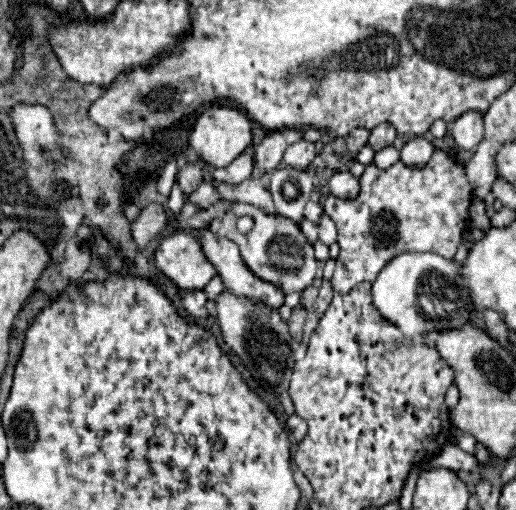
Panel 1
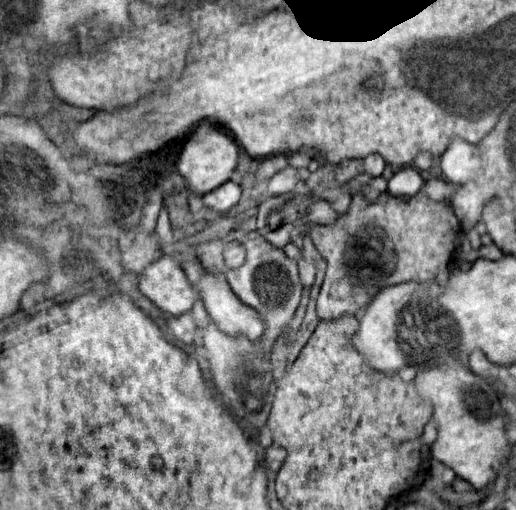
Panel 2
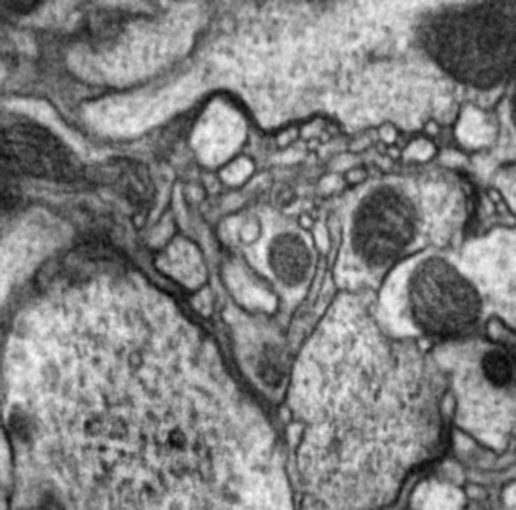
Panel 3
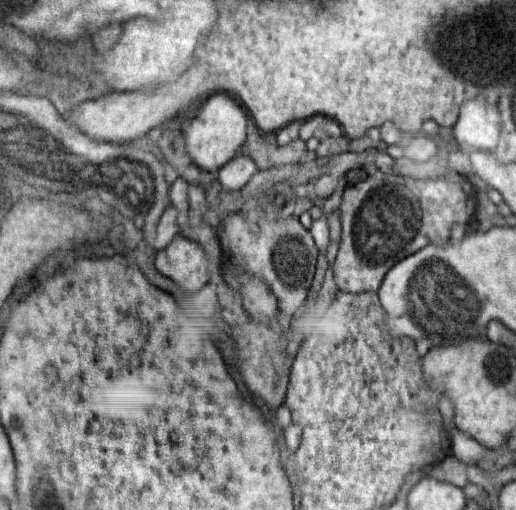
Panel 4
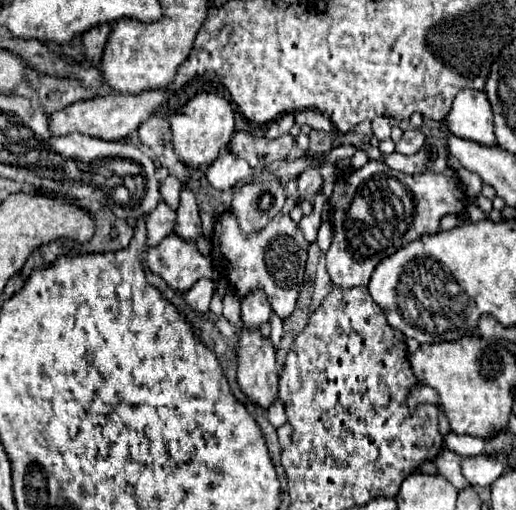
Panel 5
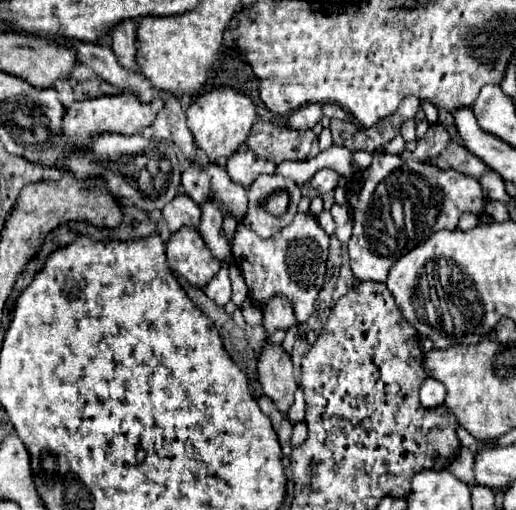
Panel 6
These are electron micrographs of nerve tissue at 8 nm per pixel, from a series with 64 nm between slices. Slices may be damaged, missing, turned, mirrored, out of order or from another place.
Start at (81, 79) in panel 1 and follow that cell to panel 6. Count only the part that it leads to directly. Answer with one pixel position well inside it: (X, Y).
(175, 54)

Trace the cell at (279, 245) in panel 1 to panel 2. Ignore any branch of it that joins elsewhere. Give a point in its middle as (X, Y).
(268, 280)

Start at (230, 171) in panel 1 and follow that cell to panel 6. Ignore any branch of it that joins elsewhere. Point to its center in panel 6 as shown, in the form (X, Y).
(245, 166)

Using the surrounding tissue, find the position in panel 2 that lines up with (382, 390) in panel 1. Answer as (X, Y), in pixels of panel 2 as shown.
(363, 420)

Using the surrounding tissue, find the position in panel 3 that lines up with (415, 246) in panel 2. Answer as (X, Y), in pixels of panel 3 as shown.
(429, 214)

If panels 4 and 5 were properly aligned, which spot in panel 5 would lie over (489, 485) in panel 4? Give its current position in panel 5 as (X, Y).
(482, 479)

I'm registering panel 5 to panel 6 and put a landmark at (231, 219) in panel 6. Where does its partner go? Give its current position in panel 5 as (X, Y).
(211, 225)

